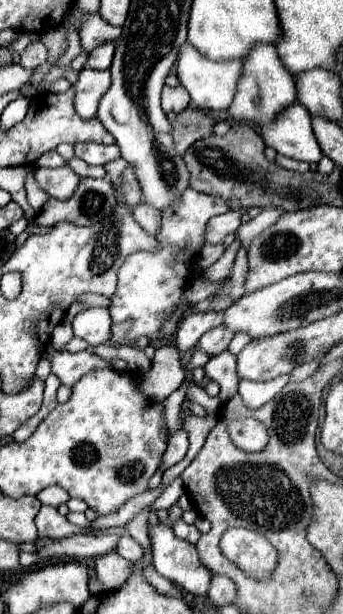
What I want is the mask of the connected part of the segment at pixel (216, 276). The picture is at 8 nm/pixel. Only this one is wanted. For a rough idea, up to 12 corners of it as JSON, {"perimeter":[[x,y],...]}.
{"perimeter":[[237,242],[225,250],[213,266],[203,272],[209,282],[221,282],[229,276]]}

